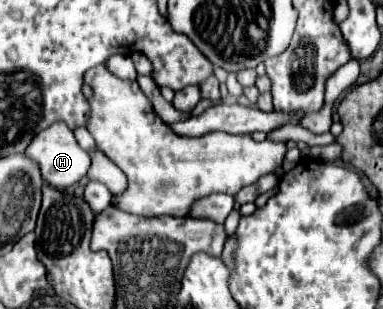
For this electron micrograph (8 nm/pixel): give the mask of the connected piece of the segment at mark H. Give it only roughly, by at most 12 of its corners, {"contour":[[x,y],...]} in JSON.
{"contour":[[64,122],[38,132],[24,154],[56,190],[90,168]]}

